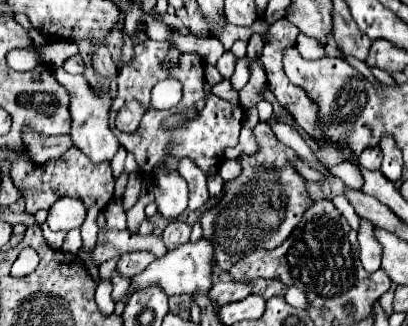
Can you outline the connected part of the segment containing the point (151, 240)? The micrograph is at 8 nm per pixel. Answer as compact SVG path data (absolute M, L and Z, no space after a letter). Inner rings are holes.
M105 227L105 231L99 231L97 245L89 253L93 255L93 263L101 265L111 257L131 253L131 251L141 251L141 249L155 253L155 257L161 257L167 253L161 237L157 235L133 235L129 231L117 231L109 227Z

